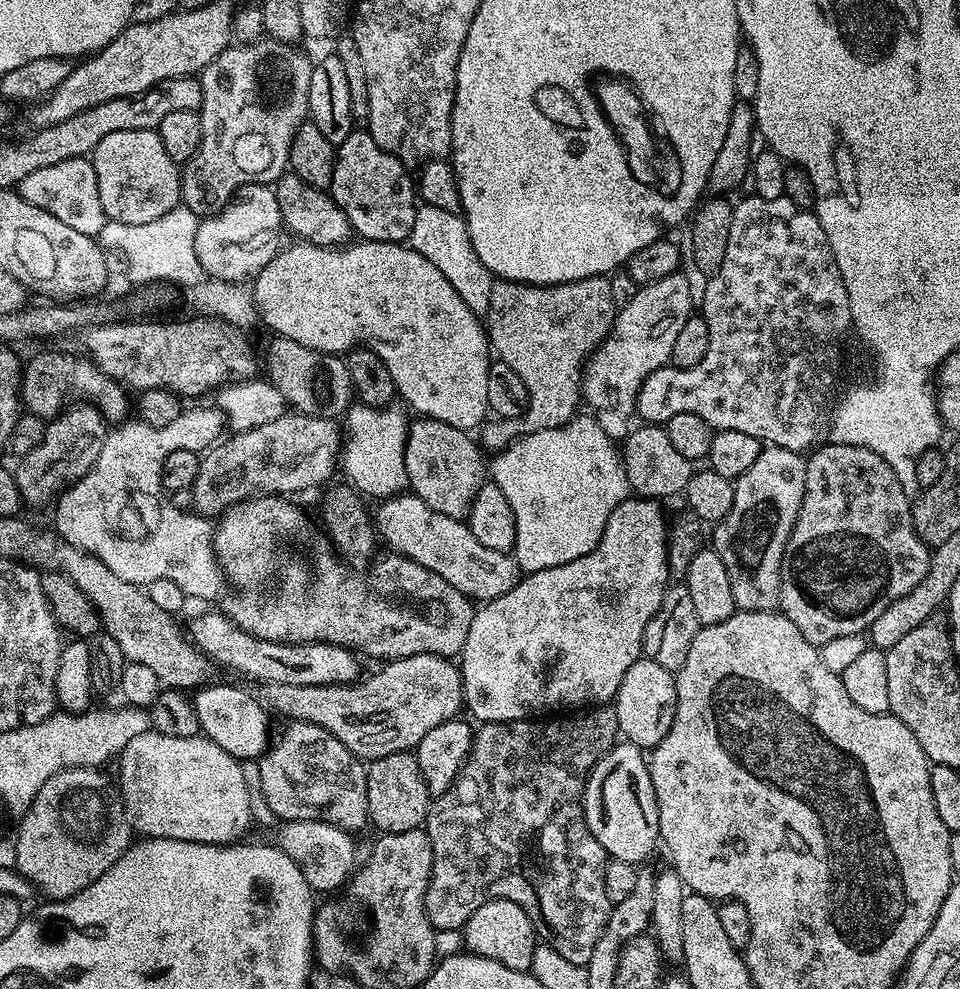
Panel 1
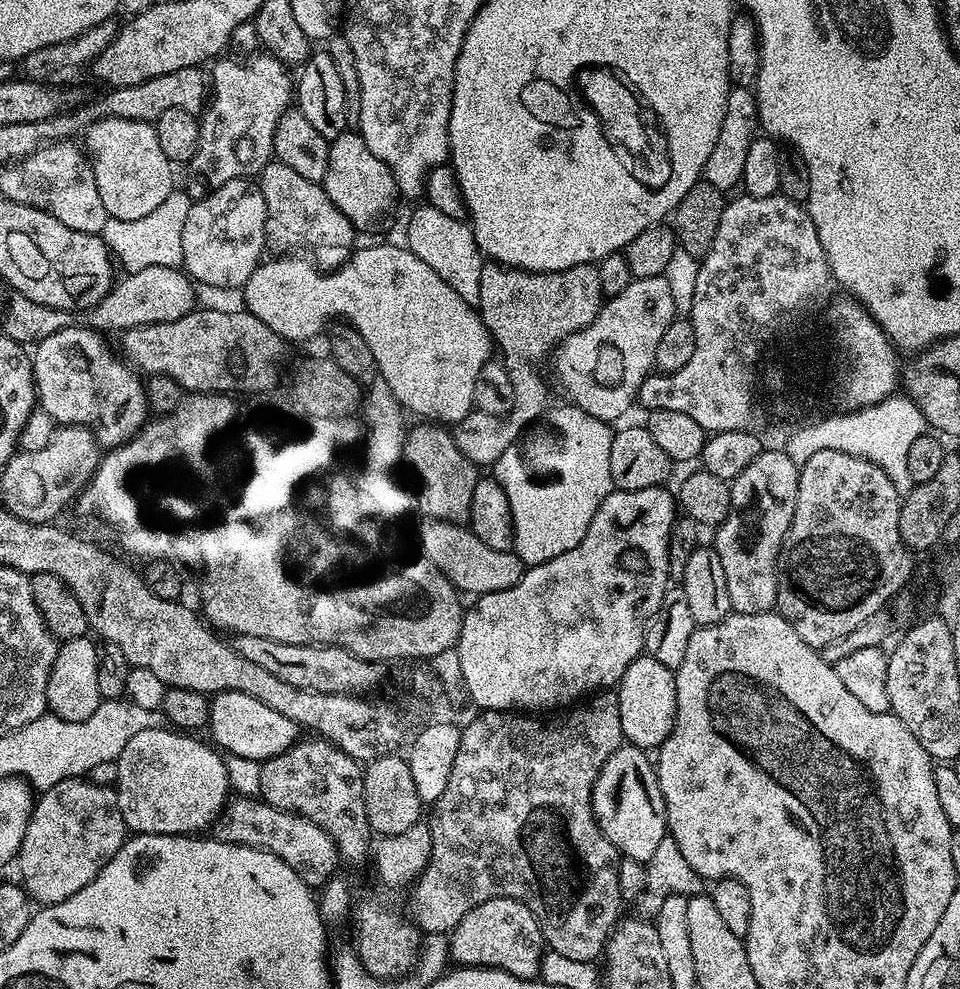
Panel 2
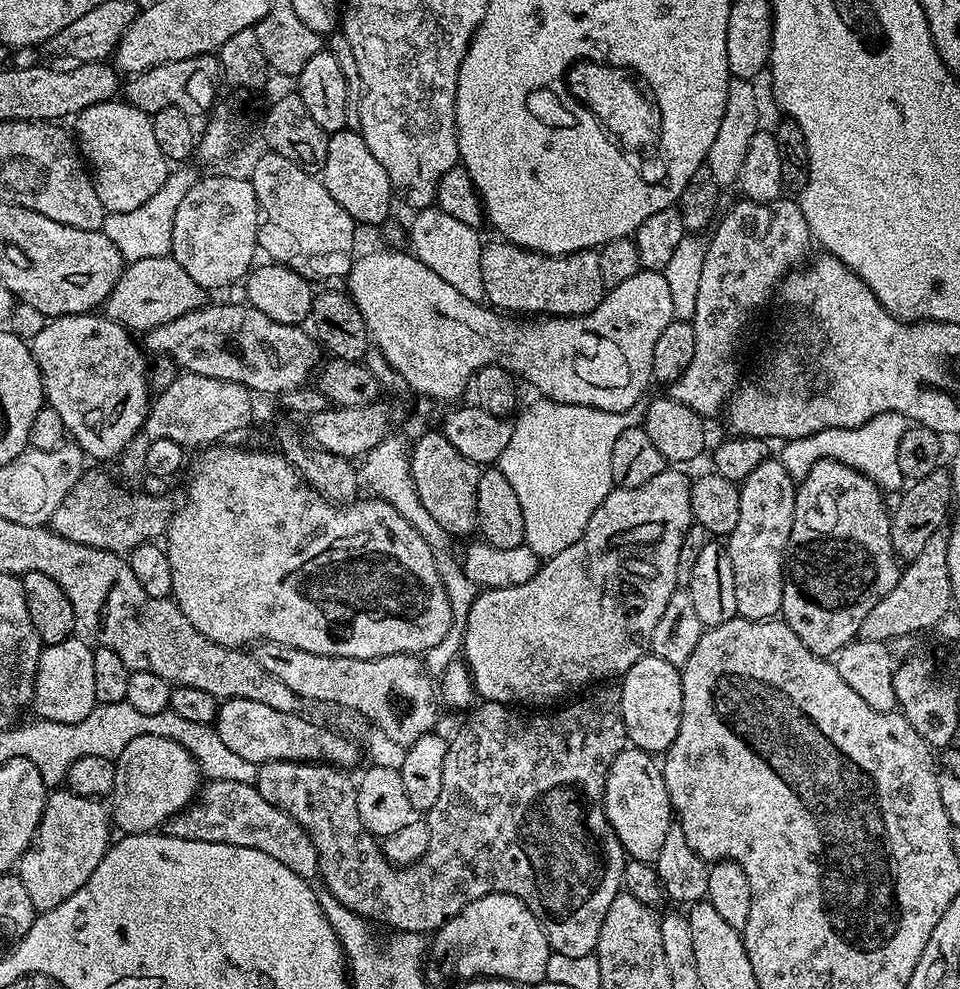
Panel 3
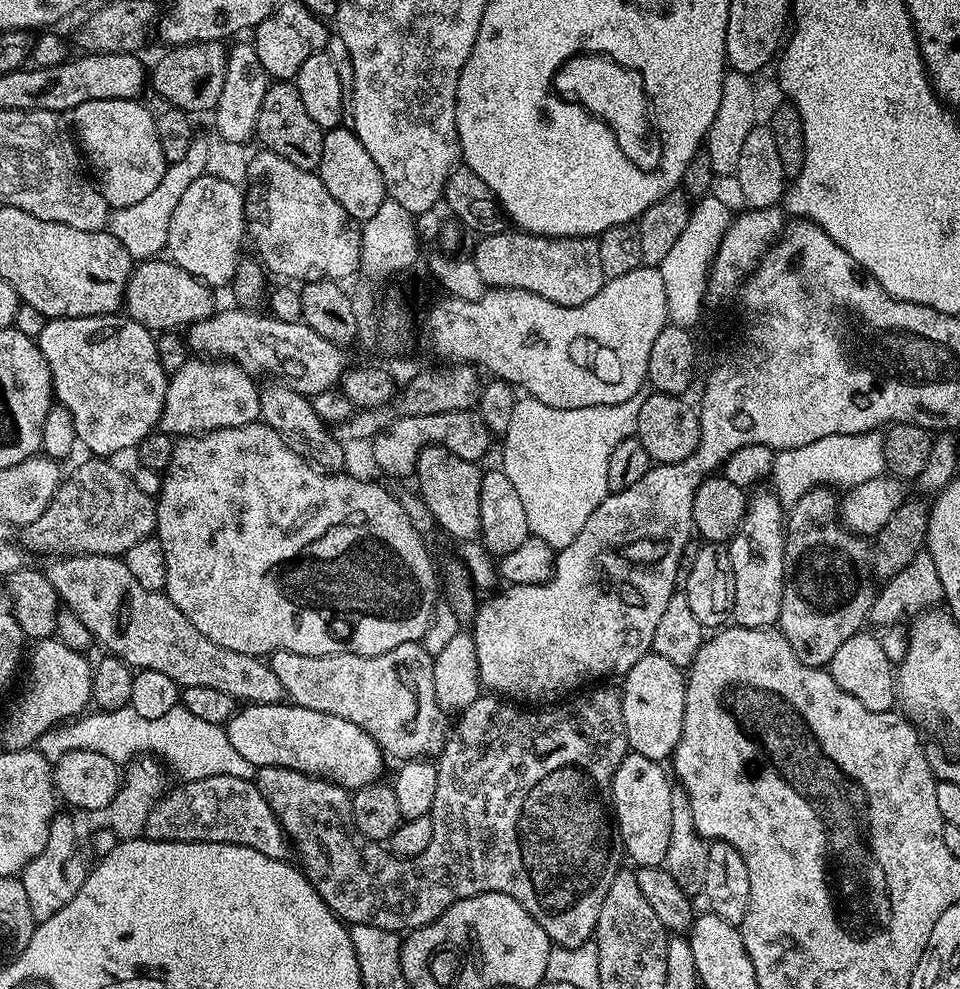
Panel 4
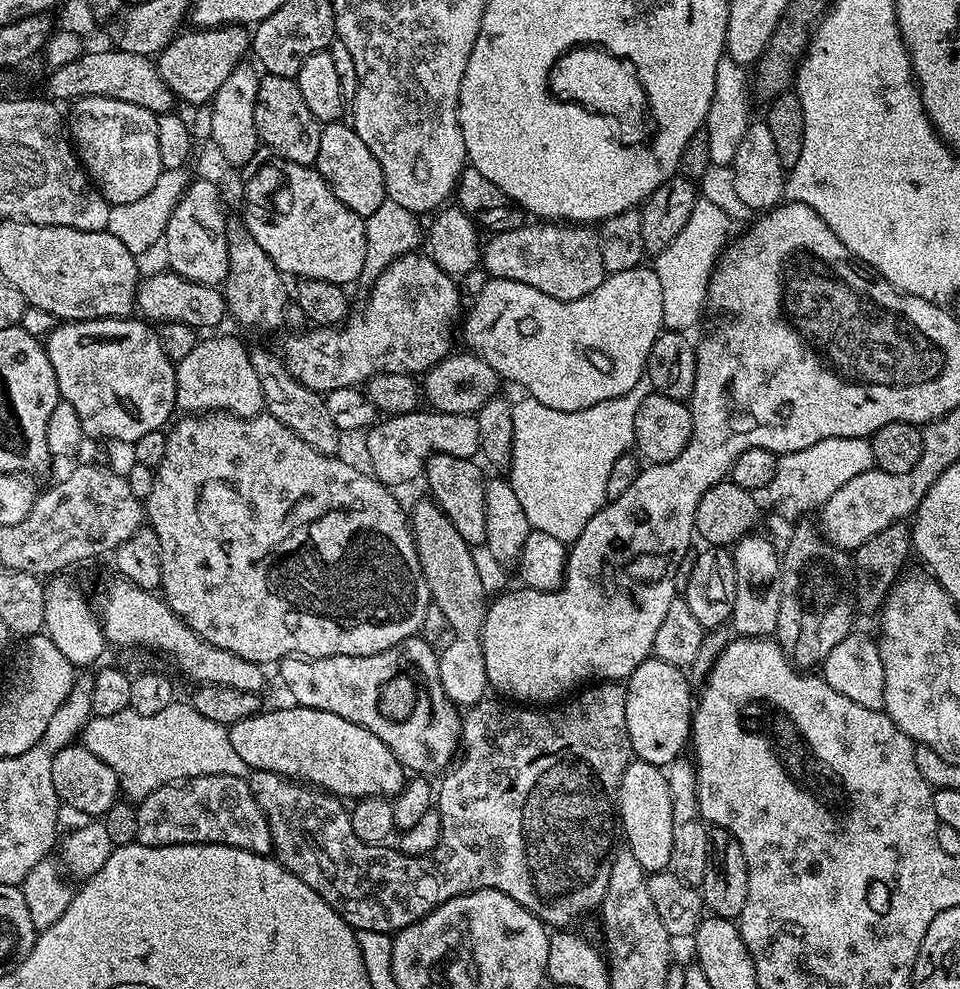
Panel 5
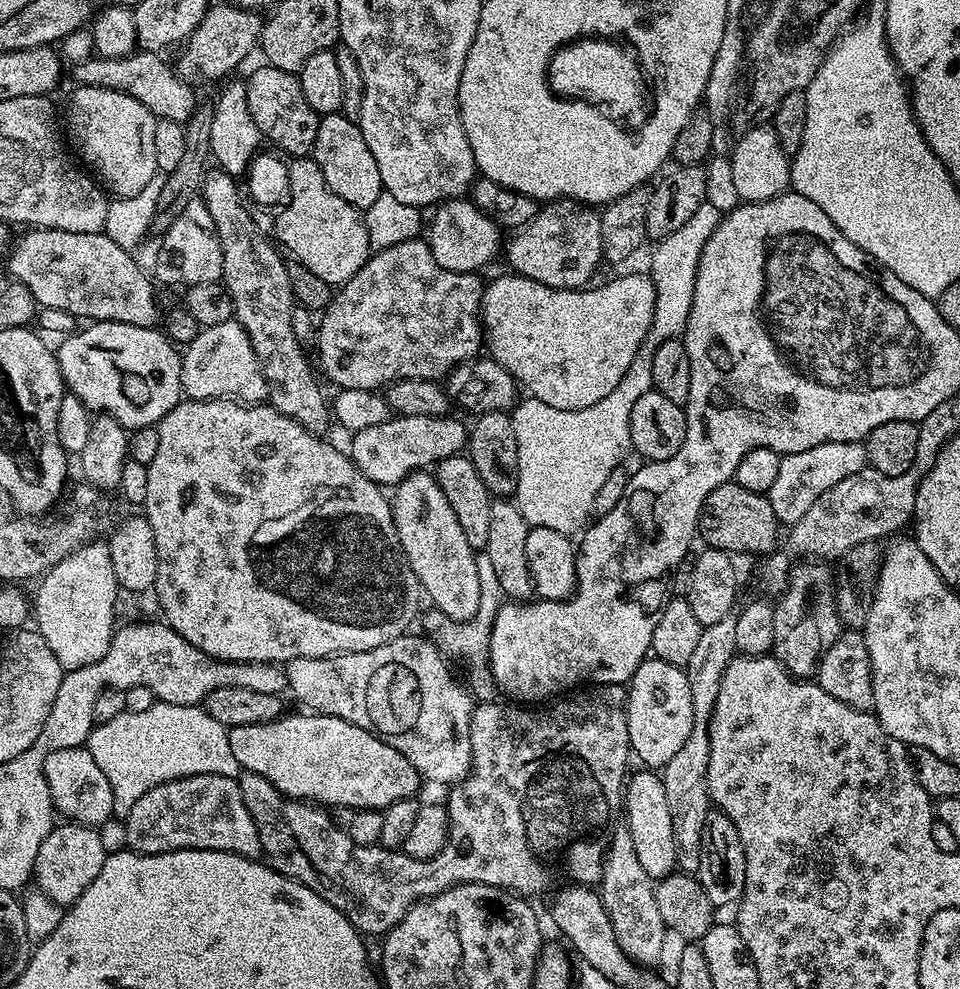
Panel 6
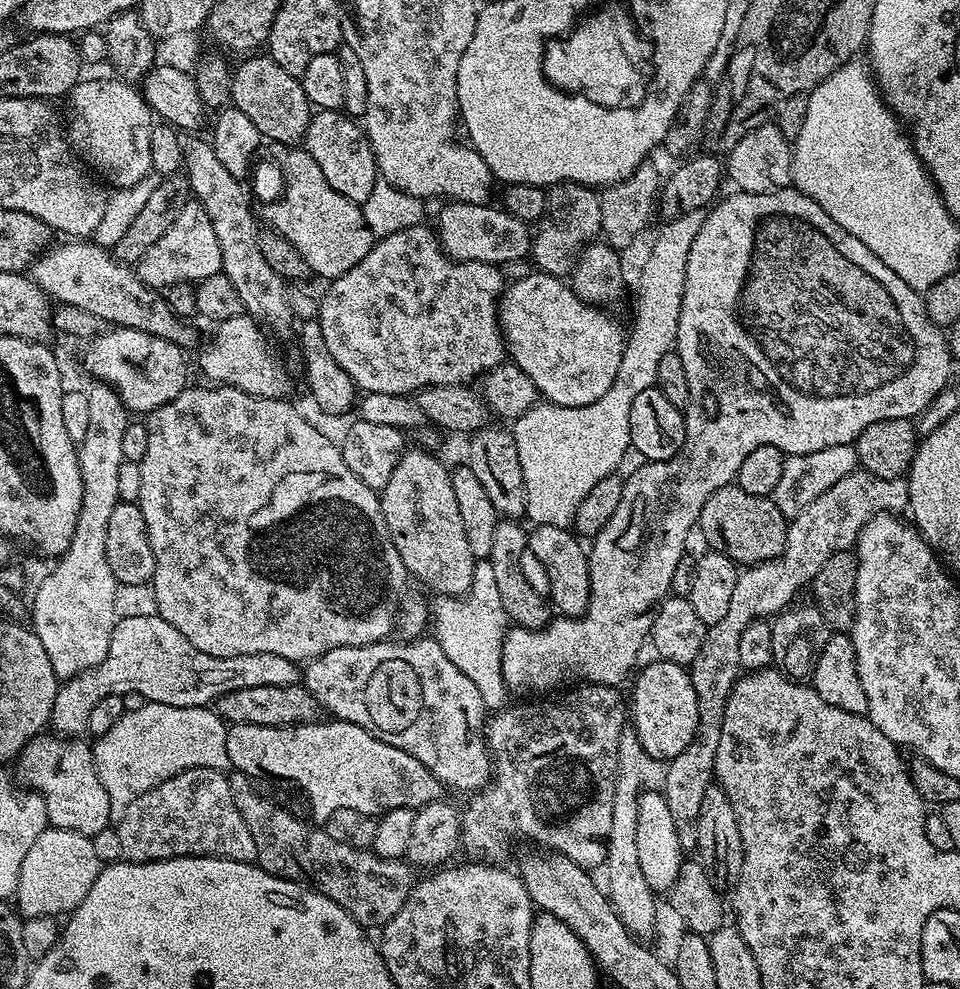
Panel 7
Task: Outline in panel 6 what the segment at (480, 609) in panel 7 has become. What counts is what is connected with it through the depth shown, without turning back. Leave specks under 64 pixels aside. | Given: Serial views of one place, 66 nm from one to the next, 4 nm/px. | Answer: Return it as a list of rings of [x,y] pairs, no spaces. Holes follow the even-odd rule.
[[[486,550],[479,551],[476,555],[476,569],[478,570],[478,582],[480,582],[480,604],[475,616],[464,622],[458,622],[442,613],[435,606],[429,607],[429,611],[421,615],[420,623],[424,629],[423,633],[432,641],[434,645],[449,657],[456,656],[466,660],[470,670],[471,680],[469,682],[473,695],[480,700],[491,699],[494,693],[491,671],[488,668],[490,634],[493,630],[494,618],[501,605],[504,603],[505,595],[502,591],[498,574],[495,573],[494,566]]]

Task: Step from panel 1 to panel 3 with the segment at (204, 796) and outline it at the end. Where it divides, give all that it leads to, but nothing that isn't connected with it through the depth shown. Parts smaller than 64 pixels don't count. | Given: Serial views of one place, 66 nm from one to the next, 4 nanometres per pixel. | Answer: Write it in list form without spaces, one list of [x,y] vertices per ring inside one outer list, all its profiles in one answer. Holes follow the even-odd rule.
[[[139,736],[138,738],[134,738],[134,742],[130,742],[130,746],[126,746],[126,750],[122,750],[122,754],[115,757],[114,763],[116,765],[116,773],[114,774],[114,786],[110,793],[110,801],[112,800],[112,804],[110,803],[110,819],[113,825],[124,834],[154,832],[163,829],[164,823],[167,822],[175,812],[180,812],[196,799],[202,787],[202,773],[199,764],[196,763],[196,760],[185,750],[184,747],[178,742],[174,742],[168,736]]]

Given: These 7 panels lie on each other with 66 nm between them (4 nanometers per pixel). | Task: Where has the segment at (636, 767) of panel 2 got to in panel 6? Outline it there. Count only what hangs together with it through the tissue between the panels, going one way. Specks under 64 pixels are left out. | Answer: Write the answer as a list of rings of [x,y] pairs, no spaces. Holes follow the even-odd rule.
[[[633,771],[627,777],[622,793],[622,816],[623,819],[624,816],[628,819],[625,820],[626,827],[630,830],[630,838],[634,838],[638,863],[644,867],[646,874],[652,876],[653,881],[659,882],[677,871],[674,822],[670,822],[670,809],[666,803],[666,786],[663,779],[655,771],[639,771]]]

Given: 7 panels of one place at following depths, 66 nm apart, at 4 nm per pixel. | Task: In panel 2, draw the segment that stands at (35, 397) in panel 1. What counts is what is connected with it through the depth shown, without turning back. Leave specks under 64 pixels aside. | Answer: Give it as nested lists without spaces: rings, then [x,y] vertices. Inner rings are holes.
[[[69,326],[36,341],[30,355],[38,407],[46,410],[57,425],[76,424],[79,428],[89,428],[96,443],[109,449],[127,444],[144,427],[149,410],[144,397],[144,380],[127,360],[117,355],[114,348],[112,353],[111,346],[104,339],[91,326]]]

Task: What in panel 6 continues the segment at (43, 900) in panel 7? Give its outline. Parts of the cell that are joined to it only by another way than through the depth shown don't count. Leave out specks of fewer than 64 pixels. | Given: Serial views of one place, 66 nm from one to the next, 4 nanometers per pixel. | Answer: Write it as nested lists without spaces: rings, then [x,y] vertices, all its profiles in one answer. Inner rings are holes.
[[[64,822],[64,825],[55,825],[50,834],[47,835],[45,842],[38,850],[38,858],[35,859],[33,873],[38,878],[41,892],[50,897],[52,901],[61,906],[70,906],[74,901],[85,892],[90,882],[101,873],[102,866],[108,853],[102,846],[99,831],[91,825],[77,824],[75,822]]]

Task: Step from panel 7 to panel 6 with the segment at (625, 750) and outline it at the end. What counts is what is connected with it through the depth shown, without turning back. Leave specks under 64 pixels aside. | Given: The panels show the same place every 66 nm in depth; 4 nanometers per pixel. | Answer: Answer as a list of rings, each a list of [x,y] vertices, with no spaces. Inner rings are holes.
[[[626,826],[612,829],[612,841],[604,856],[598,891],[606,906],[606,914],[610,914],[610,926],[614,926],[614,938],[618,938],[618,946],[622,946],[625,954],[637,964],[655,965],[655,960],[664,952],[666,929],[658,910],[656,884],[638,863],[634,838],[630,838],[630,830]]]

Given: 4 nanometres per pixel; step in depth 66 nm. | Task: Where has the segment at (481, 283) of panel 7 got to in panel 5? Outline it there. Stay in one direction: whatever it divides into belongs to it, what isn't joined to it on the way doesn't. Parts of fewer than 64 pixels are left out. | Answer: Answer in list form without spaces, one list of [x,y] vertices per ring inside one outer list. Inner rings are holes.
[[[415,251],[408,253],[406,256],[399,256],[394,262],[390,262],[390,266],[386,266],[386,270],[382,270],[382,274],[377,280],[371,281],[370,288],[372,288],[372,293],[369,294],[368,301],[364,304],[364,313],[361,316],[349,315],[343,321],[342,326],[316,326],[311,329],[313,332],[300,330],[292,334],[292,337],[284,344],[284,352],[282,351],[284,365],[290,370],[292,377],[298,382],[302,382],[302,386],[306,386],[310,390],[327,394],[330,391],[338,390],[339,387],[363,385],[371,376],[376,376],[380,372],[389,372],[390,374],[402,374],[403,372],[423,374],[429,368],[433,368],[439,360],[445,360],[454,348],[454,345],[452,345],[452,331],[455,328],[457,331],[458,325],[462,320],[462,308],[460,312],[460,288],[456,285],[459,283],[452,276],[440,269],[428,254],[420,255],[419,251]]]

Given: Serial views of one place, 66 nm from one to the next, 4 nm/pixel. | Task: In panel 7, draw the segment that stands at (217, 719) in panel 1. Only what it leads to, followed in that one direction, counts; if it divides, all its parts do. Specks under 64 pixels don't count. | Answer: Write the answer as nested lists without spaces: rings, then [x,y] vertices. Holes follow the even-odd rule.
[[[329,719],[325,722],[317,722],[314,724],[295,724],[292,728],[279,728],[278,726],[242,726],[241,724],[231,725],[226,734],[226,754],[228,755],[228,763],[237,772],[245,772],[247,776],[252,777],[253,781],[260,780],[277,780],[280,784],[289,784],[292,788],[297,788],[302,795],[308,799],[308,808],[312,811],[311,819],[316,822],[324,822],[320,820],[328,820],[335,812],[352,812],[356,816],[370,816],[379,818],[390,810],[398,810],[399,808],[418,809],[424,804],[434,804],[441,799],[440,791],[442,785],[440,779],[434,774],[430,774],[430,770],[426,770],[426,766],[422,766],[422,762],[418,762],[418,758],[414,758],[410,754],[406,754],[406,750],[398,750],[394,746],[390,746],[386,742],[382,742],[378,738],[374,738],[366,730],[362,730],[358,726],[348,724],[345,720]]]

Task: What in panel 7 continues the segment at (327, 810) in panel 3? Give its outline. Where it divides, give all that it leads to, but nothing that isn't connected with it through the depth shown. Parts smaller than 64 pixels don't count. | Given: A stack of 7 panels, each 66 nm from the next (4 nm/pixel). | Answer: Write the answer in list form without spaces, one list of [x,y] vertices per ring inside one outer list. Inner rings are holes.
[[[581,684],[575,690],[565,691],[565,696],[557,695],[555,698],[540,698],[535,702],[516,702],[513,708],[504,706],[493,711],[486,720],[486,743],[492,758],[492,779],[487,788],[480,789],[471,797],[468,809],[462,812],[462,848],[468,851],[473,861],[500,862],[508,852],[508,843],[512,836],[525,836],[533,840],[533,845],[544,850],[560,852],[570,858],[578,866],[589,870],[596,870],[603,865],[606,858],[606,846],[610,834],[610,813],[614,806],[614,782],[618,770],[618,738],[626,727],[626,700],[620,697],[621,689],[610,684]],[[232,770],[227,777],[234,806],[238,806],[238,814],[242,814],[242,822],[254,838],[256,864],[263,872],[321,892],[368,930],[383,929],[402,910],[402,902],[406,902],[414,883],[413,865],[404,860],[383,860],[369,849],[355,848],[347,839],[323,832],[323,827],[307,819],[299,820],[294,813],[267,800],[245,772]]]

